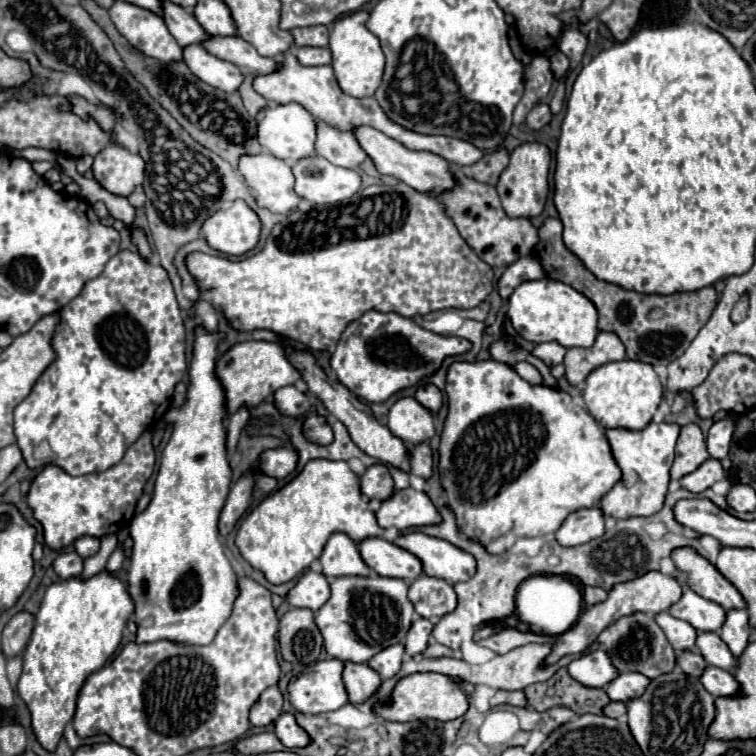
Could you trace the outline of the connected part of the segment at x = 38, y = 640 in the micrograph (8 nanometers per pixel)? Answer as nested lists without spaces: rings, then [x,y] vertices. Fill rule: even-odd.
[[[101,572],[91,580],[71,578],[51,584],[35,616],[31,640],[23,652],[23,672],[17,694],[31,712],[31,728],[41,746],[55,750],[65,726],[73,720],[77,694],[87,676],[99,670],[117,650],[123,638],[133,602],[123,578]]]

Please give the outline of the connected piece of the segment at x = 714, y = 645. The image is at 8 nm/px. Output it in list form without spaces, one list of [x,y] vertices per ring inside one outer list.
[[[699,632],[695,646],[707,664],[723,668],[723,670],[735,668],[733,654],[727,650],[727,644],[715,632]]]

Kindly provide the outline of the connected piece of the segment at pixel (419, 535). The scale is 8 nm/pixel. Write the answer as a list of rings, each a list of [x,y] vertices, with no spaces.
[[[409,532],[409,534],[401,534],[395,538],[395,544],[411,554],[415,554],[421,564],[423,564],[423,574],[427,576],[433,576],[433,578],[441,578],[441,580],[447,580],[449,584],[457,584],[457,582],[465,582],[469,580],[473,574],[475,574],[475,558],[465,552],[465,550],[459,550],[455,548],[453,544],[449,544],[447,540],[441,540],[441,538],[431,538],[423,532]]]

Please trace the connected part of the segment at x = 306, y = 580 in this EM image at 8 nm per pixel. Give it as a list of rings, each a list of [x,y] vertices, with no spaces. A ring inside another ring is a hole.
[[[307,570],[285,596],[285,600],[291,606],[309,608],[313,612],[319,610],[327,602],[327,598],[329,598],[327,578],[321,572],[313,572],[313,570]]]

